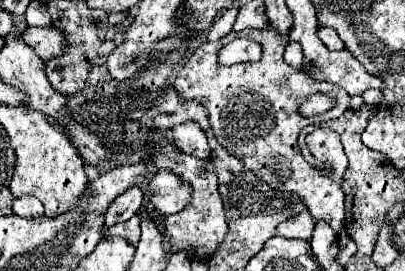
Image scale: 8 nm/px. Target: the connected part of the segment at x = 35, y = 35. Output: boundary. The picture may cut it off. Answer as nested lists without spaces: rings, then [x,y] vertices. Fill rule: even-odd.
[[[26,27],[22,39],[26,45],[30,45],[42,57],[42,61],[50,61],[60,51],[64,51],[64,35],[60,35],[56,31],[56,27],[52,27],[52,29]]]

